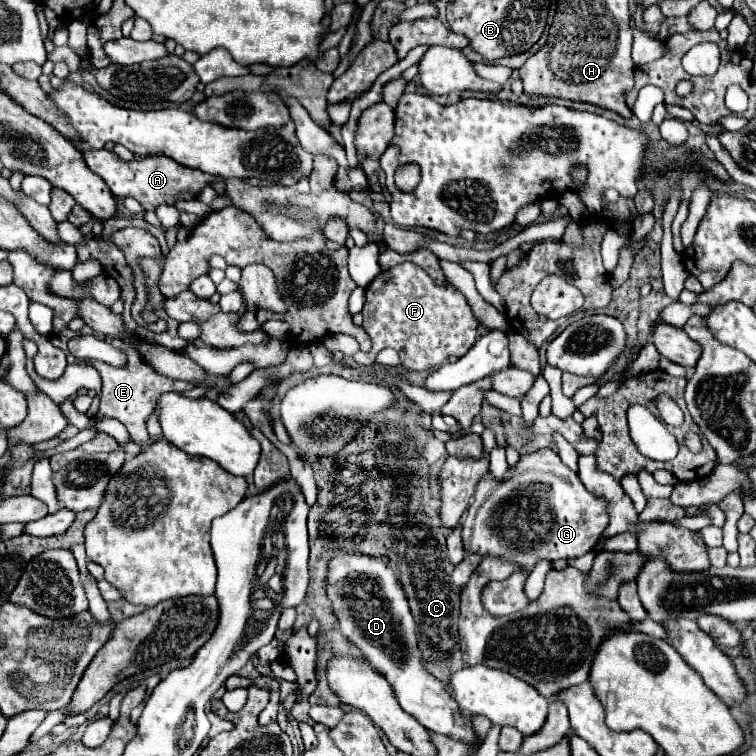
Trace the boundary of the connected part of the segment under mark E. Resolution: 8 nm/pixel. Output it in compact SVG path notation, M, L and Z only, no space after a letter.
M100 334L98 338L114 344L116 348L120 348L126 356L128 356L128 366L126 368L114 368L106 362L98 362L98 360L78 360L74 358L68 350L66 350L66 360L68 364L74 362L74 364L90 364L94 366L100 376L102 376L102 394L100 394L100 416L112 416L116 420L120 420L126 430L130 432L130 436L136 440L136 442L148 442L150 436L148 436L148 430L146 430L146 418L152 414L152 410L156 408L158 404L158 398L164 394L164 392L172 392L172 390L188 390L194 386L194 382L184 382L184 380L172 380L172 378L166 378L162 374L158 374L152 366L148 366L140 352L136 350L134 344L128 344L126 340L120 340L120 338L112 338L112 336L106 336L106 334Z

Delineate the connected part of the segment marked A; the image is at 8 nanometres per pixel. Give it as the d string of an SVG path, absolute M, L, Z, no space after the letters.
M86 150L84 160L92 172L102 176L116 198L136 198L144 210L152 210L160 204L174 204L176 200L190 200L212 180L202 170L190 170L172 158L166 156L150 156L150 158L136 158L130 162L120 160L112 150Z

